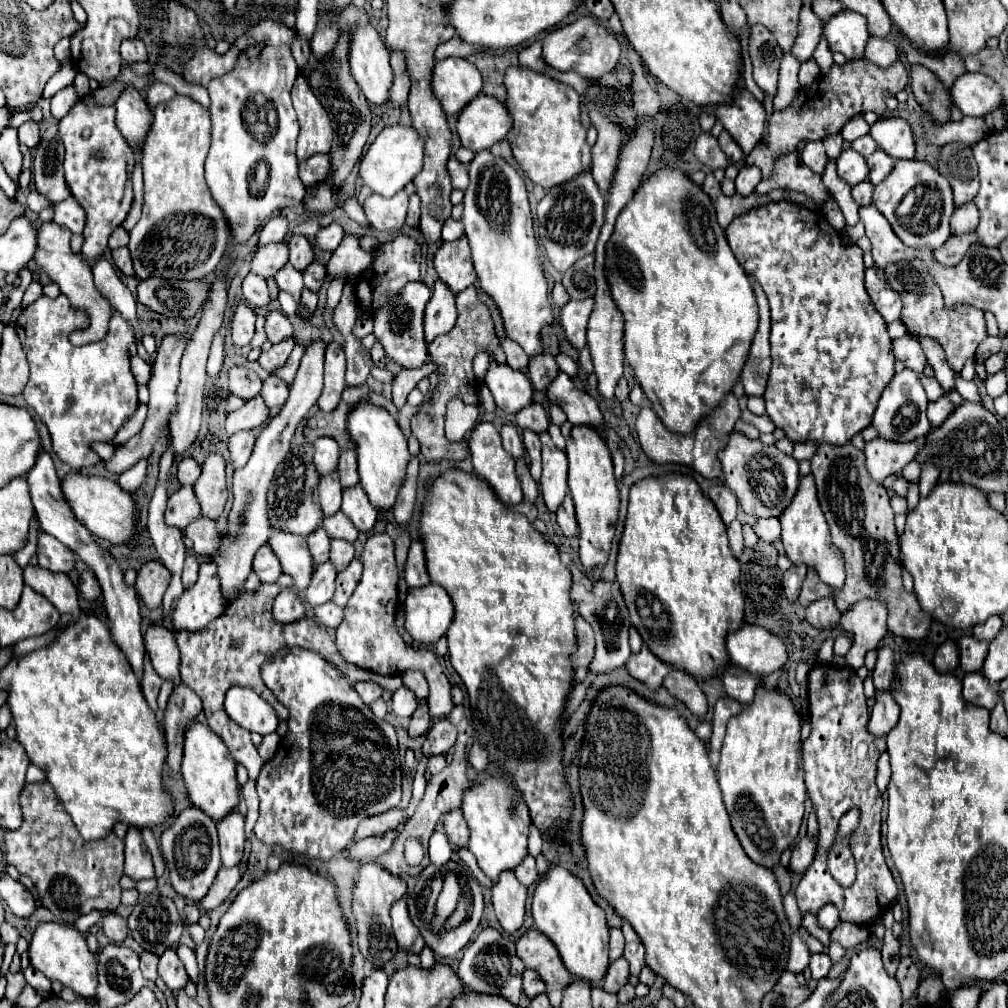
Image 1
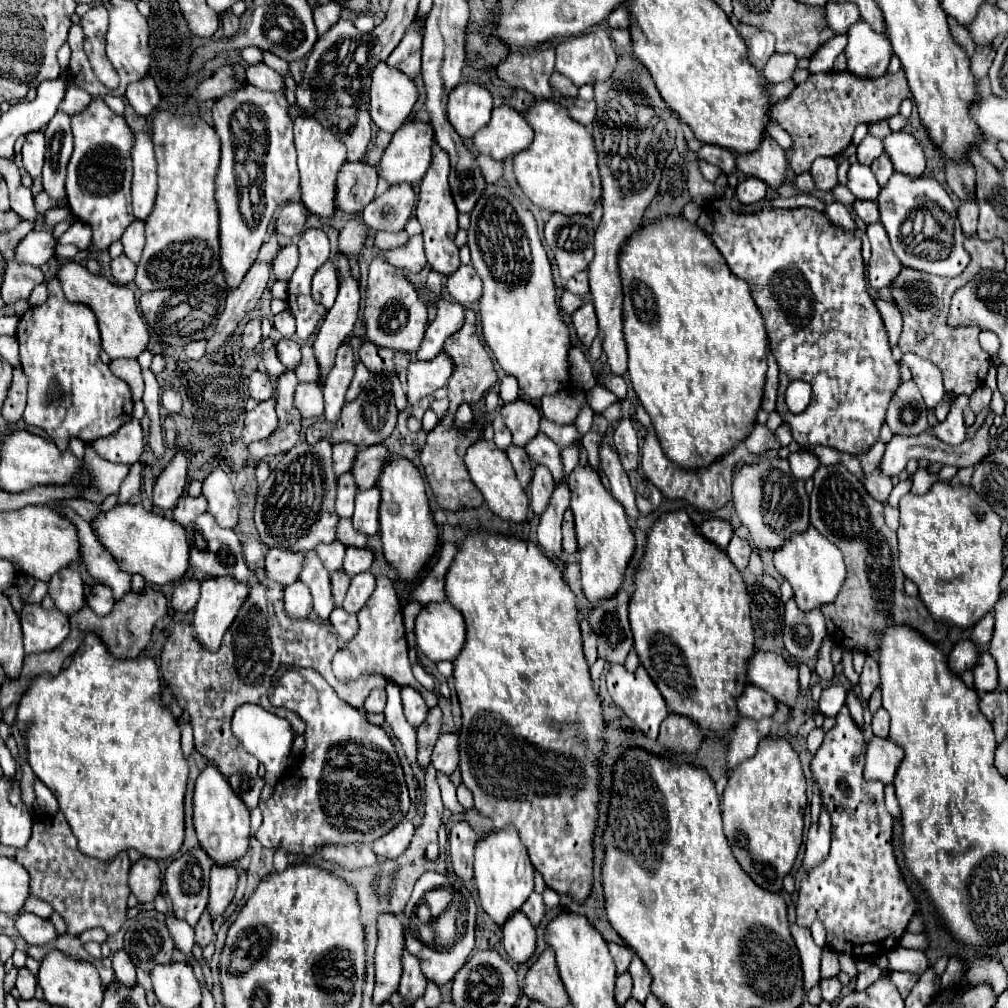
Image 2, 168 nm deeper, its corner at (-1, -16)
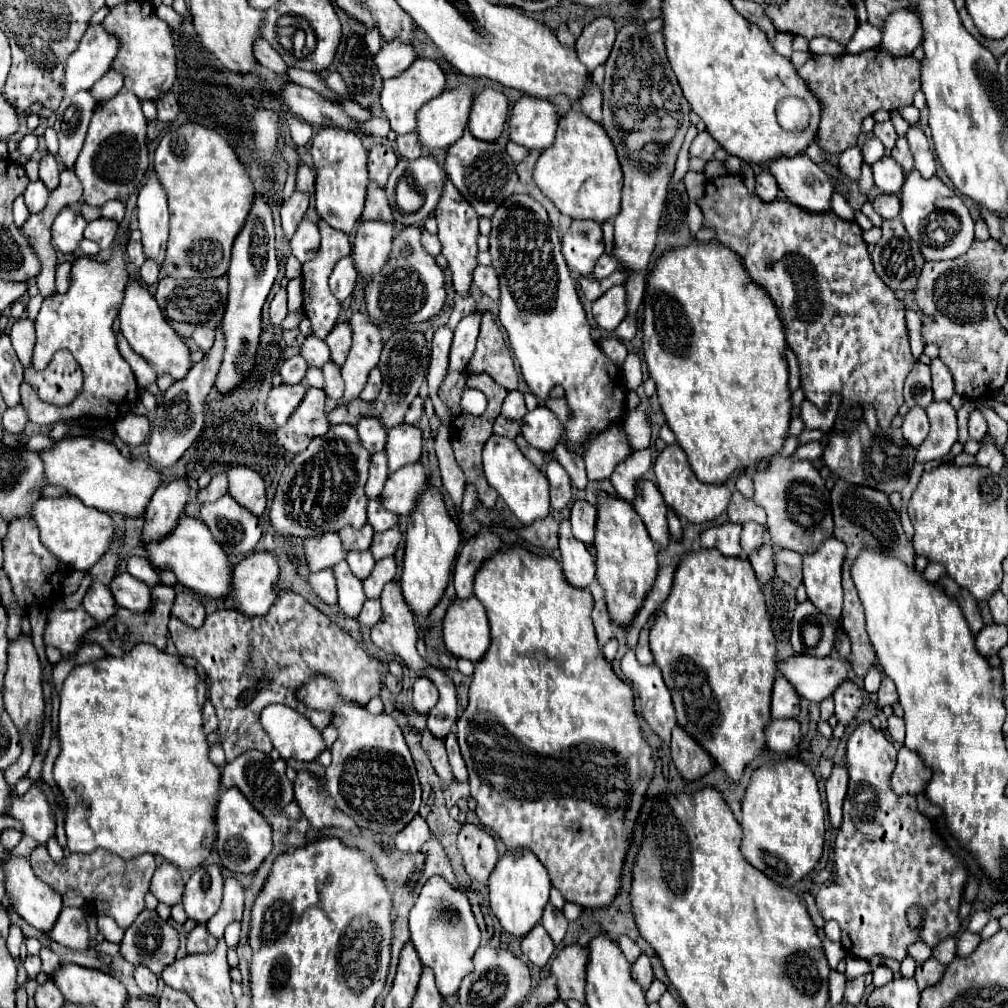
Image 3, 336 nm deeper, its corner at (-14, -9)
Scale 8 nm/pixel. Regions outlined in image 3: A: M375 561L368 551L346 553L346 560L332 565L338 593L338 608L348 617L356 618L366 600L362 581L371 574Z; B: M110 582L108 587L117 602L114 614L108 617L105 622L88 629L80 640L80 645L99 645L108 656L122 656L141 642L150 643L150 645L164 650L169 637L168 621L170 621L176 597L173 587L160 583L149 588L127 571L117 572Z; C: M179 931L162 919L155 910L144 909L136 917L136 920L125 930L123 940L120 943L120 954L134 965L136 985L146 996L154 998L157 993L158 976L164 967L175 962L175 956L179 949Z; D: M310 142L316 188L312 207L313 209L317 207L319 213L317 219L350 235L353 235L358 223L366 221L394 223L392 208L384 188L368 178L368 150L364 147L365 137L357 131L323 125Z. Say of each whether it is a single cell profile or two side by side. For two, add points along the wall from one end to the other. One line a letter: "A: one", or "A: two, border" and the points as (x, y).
A: two, border (346, 559), (349, 569), (361, 581)
B: two, border (150, 588), (149, 605), (139, 613), (121, 605), (117, 606)
C: two, border (134, 966), (139, 963), (145, 964), (158, 975)
D: two, border (370, 181), (366, 186), (363, 207), (357, 220), (359, 222)

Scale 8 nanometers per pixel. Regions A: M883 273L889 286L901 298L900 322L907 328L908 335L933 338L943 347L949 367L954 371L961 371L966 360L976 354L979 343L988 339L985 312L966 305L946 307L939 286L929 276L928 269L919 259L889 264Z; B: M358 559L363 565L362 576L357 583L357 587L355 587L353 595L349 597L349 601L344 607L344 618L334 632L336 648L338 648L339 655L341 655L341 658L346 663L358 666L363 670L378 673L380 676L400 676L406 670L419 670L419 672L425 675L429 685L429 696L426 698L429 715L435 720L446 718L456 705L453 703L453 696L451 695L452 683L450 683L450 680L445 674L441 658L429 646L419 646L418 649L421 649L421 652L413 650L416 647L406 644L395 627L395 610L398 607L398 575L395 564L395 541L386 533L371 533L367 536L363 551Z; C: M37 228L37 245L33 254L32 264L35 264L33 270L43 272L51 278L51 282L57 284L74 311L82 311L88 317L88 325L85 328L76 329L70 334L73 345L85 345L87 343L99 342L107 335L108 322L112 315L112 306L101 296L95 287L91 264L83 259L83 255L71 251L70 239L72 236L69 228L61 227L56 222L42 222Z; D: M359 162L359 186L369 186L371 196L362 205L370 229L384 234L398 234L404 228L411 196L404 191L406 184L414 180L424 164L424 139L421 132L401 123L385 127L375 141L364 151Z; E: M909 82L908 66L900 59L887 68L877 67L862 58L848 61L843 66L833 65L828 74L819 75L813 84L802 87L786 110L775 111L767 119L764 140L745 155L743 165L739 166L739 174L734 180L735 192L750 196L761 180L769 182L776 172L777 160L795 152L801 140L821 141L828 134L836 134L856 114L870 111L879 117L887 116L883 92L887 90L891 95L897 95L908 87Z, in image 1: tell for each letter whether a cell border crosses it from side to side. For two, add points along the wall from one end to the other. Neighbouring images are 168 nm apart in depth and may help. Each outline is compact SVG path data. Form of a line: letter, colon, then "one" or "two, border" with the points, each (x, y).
A: one
B: one
C: one
D: two, border (403, 190), (401, 189), (388, 197), (376, 192), (373, 193)
E: two, border (743, 165), (754, 165), (760, 171), (762, 179)

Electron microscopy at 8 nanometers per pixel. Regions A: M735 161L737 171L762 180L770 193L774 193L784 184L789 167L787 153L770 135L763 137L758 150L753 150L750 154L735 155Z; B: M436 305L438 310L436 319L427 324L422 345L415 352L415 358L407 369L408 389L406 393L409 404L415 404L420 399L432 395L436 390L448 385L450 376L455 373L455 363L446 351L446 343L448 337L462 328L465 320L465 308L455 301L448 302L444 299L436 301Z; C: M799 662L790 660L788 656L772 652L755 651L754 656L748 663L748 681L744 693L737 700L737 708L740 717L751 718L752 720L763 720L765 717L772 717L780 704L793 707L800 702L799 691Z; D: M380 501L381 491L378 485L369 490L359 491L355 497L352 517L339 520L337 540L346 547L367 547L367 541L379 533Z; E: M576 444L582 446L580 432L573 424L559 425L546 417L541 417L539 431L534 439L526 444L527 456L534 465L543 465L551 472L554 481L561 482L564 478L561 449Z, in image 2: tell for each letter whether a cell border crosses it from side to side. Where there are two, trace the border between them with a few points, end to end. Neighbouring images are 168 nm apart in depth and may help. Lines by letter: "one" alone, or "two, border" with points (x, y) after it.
A: one
B: two, border (445, 348), (432, 359), (421, 360), (414, 358)
C: two, border (749, 683), (751, 682), (767, 691), (779, 704)
D: two, border (351, 518), (352, 525), (369, 538)
E: two, border (539, 431), (545, 433), (561, 448)

